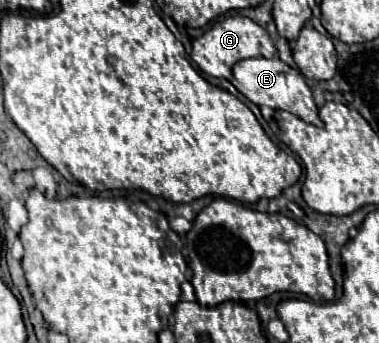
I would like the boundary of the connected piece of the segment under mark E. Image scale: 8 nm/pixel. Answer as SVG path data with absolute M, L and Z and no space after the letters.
M264 57L244 59L244 61L238 61L232 71L234 71L232 85L254 105L258 105L258 107L268 105L272 109L288 111L288 113L292 113L292 115L300 117L302 121L312 123L316 127L324 125L318 117L318 107L314 103L310 87L304 81L304 75L298 73L296 69L292 69L290 65L286 65L284 61L280 61L278 57L274 57L274 59L264 59Z

